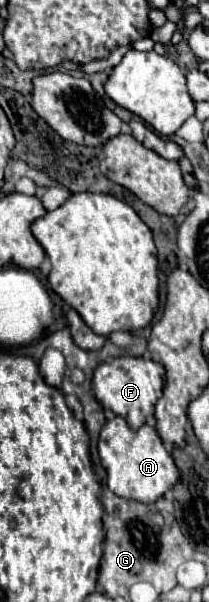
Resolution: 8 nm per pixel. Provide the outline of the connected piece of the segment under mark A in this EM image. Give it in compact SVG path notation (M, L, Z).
M117 416L103 426L97 448L101 466L107 472L107 484L121 498L157 502L157 498L161 498L181 480L181 470L177 470L173 456L167 452L157 430L147 424L143 424L139 430L131 430L127 422Z

